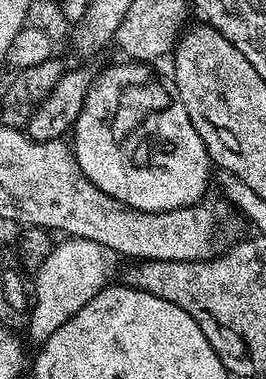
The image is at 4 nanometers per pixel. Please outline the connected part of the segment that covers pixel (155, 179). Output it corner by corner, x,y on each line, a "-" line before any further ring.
135,61
120,62
124,63
116,63
93,78
74,128
76,143
71,148
76,163
97,189
127,207
158,213
197,206
208,191
208,183
210,187
210,160
202,137
198,137
190,121
190,113
186,113
180,96
169,84
167,87
152,76
151,66

